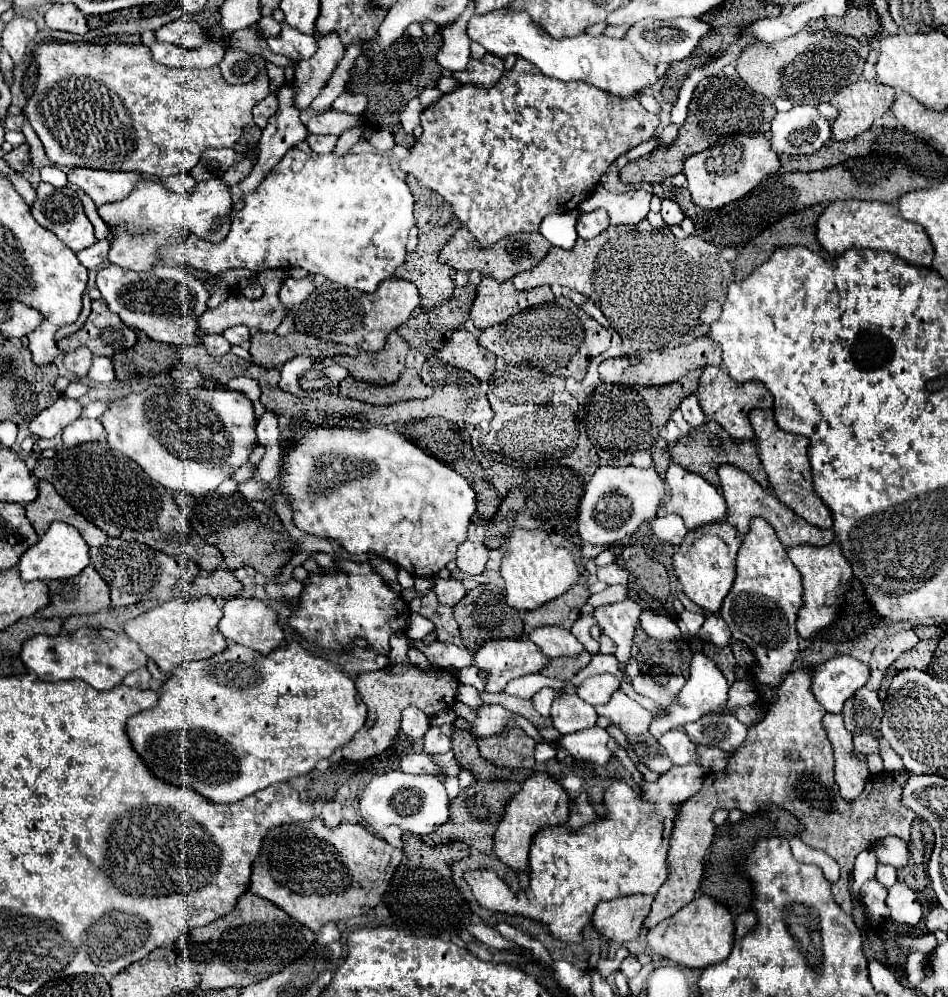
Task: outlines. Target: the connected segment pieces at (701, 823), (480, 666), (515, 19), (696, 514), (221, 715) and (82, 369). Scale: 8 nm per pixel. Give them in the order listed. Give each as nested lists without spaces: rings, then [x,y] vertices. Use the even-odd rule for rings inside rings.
[[[806,667],[786,675],[782,685],[778,687],[778,705],[772,705],[768,709],[768,715],[762,723],[748,729],[744,743],[730,759],[730,769],[726,769],[724,773],[706,775],[702,789],[686,803],[682,803],[678,819],[674,821],[668,851],[670,873],[666,883],[654,897],[652,911],[644,921],[644,929],[652,929],[656,923],[668,919],[694,899],[702,877],[702,859],[712,841],[712,815],[718,807],[738,807],[742,811],[754,813],[758,807],[778,805],[796,815],[802,825],[804,843],[814,849],[826,851],[840,865],[842,877],[832,885],[832,893],[846,913],[852,913],[854,909],[854,903],[850,899],[850,875],[856,855],[864,849],[870,849],[884,835],[898,835],[902,839],[908,839],[908,829],[916,815],[914,811],[904,809],[898,803],[900,789],[908,773],[882,773],[866,783],[866,789],[860,793],[858,801],[842,801],[838,785],[834,781],[832,745],[822,729],[822,717],[826,709],[816,703],[808,687],[810,679]],[[790,749],[800,755],[798,761],[792,761],[788,757]]]
[[[498,639],[484,641],[478,651],[472,655],[472,665],[478,673],[486,673],[486,693],[502,693],[504,687],[518,677],[538,673],[548,663],[548,657],[540,653],[540,649],[530,639]]]
[[[502,7],[486,15],[474,13],[468,21],[466,33],[470,41],[480,43],[488,53],[496,57],[504,59],[508,55],[520,55],[532,65],[536,65],[548,77],[562,79],[562,81],[582,79],[604,91],[616,93],[622,99],[634,97],[634,93],[638,93],[644,85],[658,81],[654,67],[644,63],[642,57],[638,57],[638,53],[626,39],[610,39],[604,35],[598,37],[576,35],[566,39],[554,39],[530,19],[526,9]]]
[[[670,465],[666,471],[666,485],[670,489],[670,499],[658,509],[658,513],[666,515],[666,513],[676,513],[684,519],[688,529],[696,529],[700,525],[712,523],[712,521],[724,521],[726,515],[726,501],[722,497],[722,493],[710,485],[704,477],[690,473],[686,469],[682,469],[680,465]]]
[[[290,643],[290,645],[278,647],[266,657],[258,657],[258,653],[254,653],[254,651],[250,651],[250,649],[242,647],[242,645],[228,645],[222,653],[214,655],[210,659],[192,661],[192,663],[186,663],[184,667],[176,669],[162,683],[158,705],[154,709],[148,709],[148,711],[142,711],[138,715],[132,715],[126,721],[126,735],[128,735],[130,745],[136,751],[136,755],[146,763],[146,767],[150,769],[150,773],[156,779],[166,781],[168,785],[192,787],[198,795],[202,795],[204,799],[208,799],[214,805],[230,805],[230,803],[236,803],[236,801],[252,795],[252,793],[256,793],[260,789],[266,789],[266,787],[276,785],[276,783],[290,781],[292,777],[300,777],[304,773],[310,773],[316,767],[318,761],[322,761],[322,759],[332,755],[332,749],[338,749],[340,745],[350,741],[354,737],[354,733],[364,725],[364,721],[366,721],[366,705],[362,703],[352,679],[342,675],[340,669],[330,665],[326,659],[314,657],[312,653],[302,649],[300,643]]]
[[[78,347],[78,349],[74,349],[72,353],[66,353],[66,355],[64,355],[64,367],[66,367],[68,371],[72,371],[76,377],[84,379],[86,373],[88,373],[88,369],[90,369],[92,357],[94,357],[94,355],[92,355],[86,347]]]

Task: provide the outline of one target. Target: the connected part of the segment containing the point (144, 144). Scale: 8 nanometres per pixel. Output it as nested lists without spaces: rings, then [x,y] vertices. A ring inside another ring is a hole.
[[[44,41],[34,51],[36,63],[36,91],[24,105],[22,113],[40,137],[46,155],[52,163],[64,167],[88,167],[104,171],[136,171],[144,175],[176,175],[188,173],[204,149],[232,147],[242,129],[252,125],[252,107],[270,94],[266,61],[255,55],[259,68],[257,76],[249,83],[228,85],[222,81],[220,69],[178,69],[152,59],[146,45],[128,43],[62,43]]]

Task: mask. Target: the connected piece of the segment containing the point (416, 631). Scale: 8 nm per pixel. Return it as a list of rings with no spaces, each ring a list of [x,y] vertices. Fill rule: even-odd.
[[[412,613],[412,615],[410,615],[410,627],[408,627],[406,635],[420,641],[420,639],[422,639],[426,633],[430,633],[432,629],[434,629],[434,623],[430,623],[428,619],[424,619],[424,617],[418,615],[418,613]]]

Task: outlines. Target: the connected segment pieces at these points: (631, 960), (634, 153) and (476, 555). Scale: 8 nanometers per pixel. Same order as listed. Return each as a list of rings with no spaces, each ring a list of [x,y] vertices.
[[[634,955],[626,957],[626,959],[620,963],[620,973],[624,973],[626,979],[634,979],[634,977],[638,975],[638,971],[640,971],[640,963],[638,963],[638,959],[636,959]]]
[[[651,139],[649,141],[643,142],[640,145],[634,147],[629,152],[626,153],[629,161],[633,161],[643,157],[647,153],[650,153],[660,147],[658,141],[656,139]]]
[[[464,541],[458,547],[458,555],[456,555],[456,565],[458,569],[462,569],[466,575],[474,575],[474,573],[482,573],[484,565],[488,561],[488,549],[482,543],[472,543],[472,541]]]

